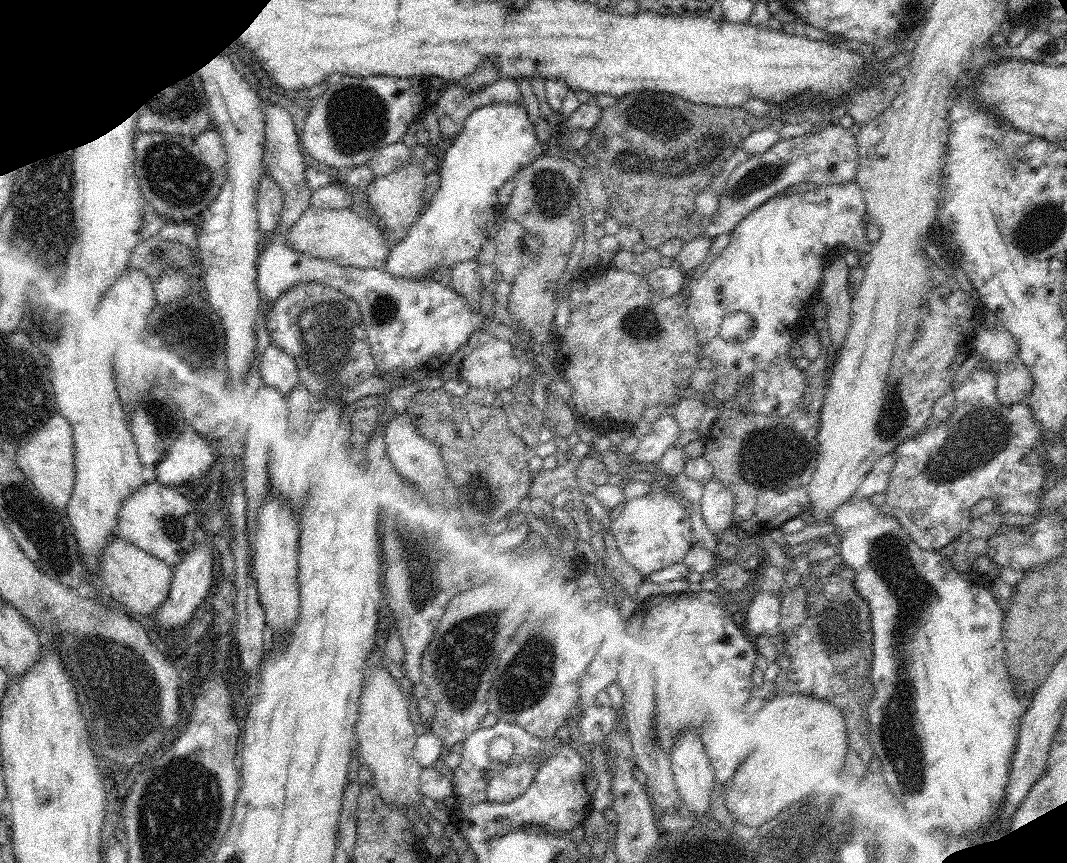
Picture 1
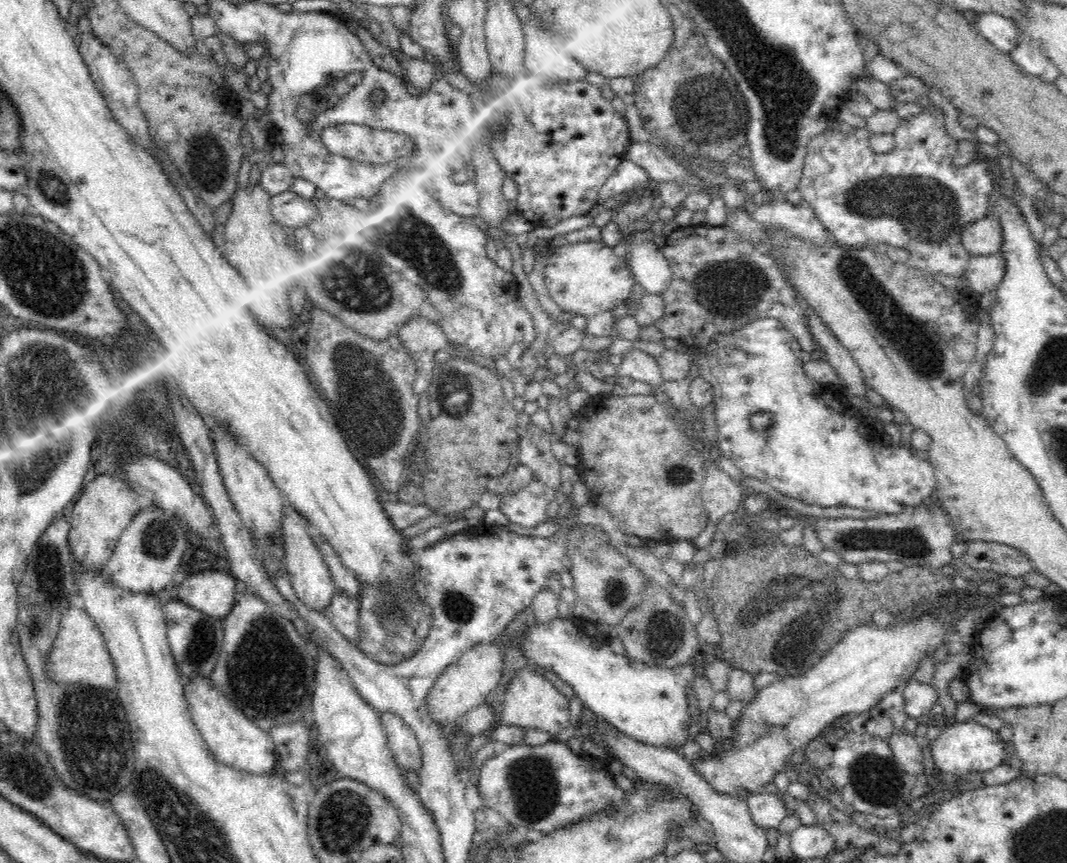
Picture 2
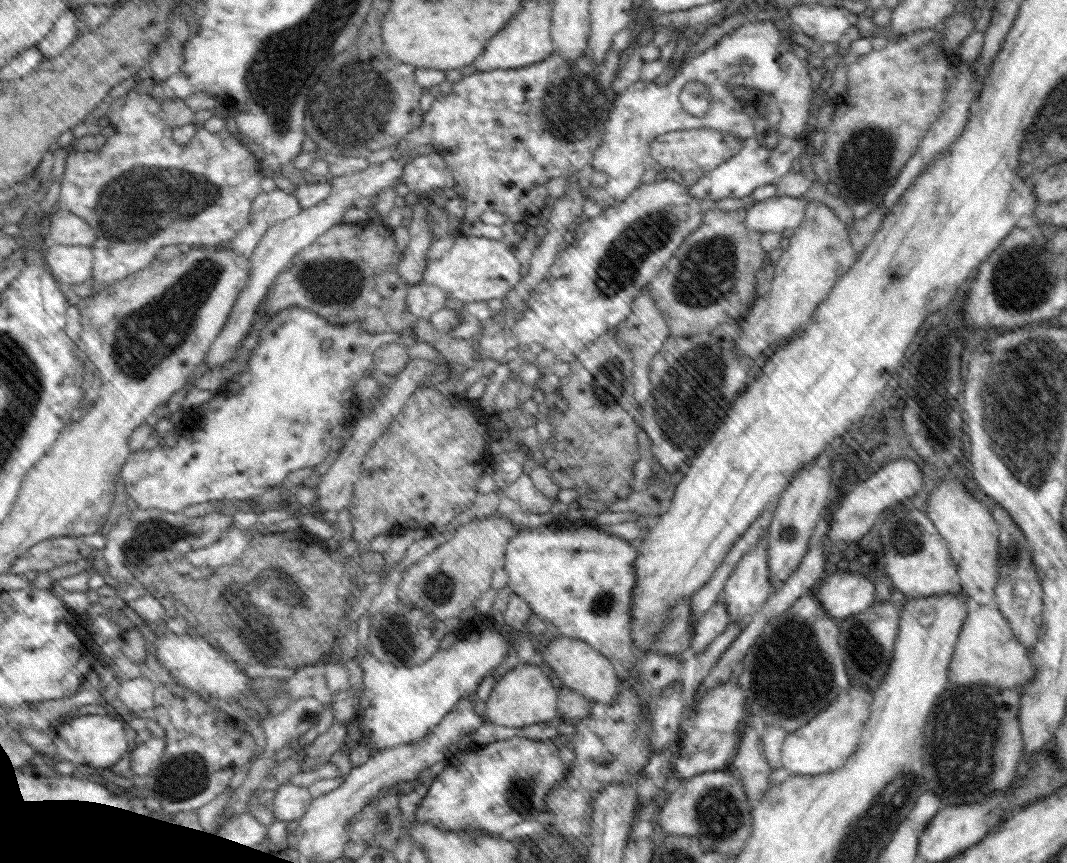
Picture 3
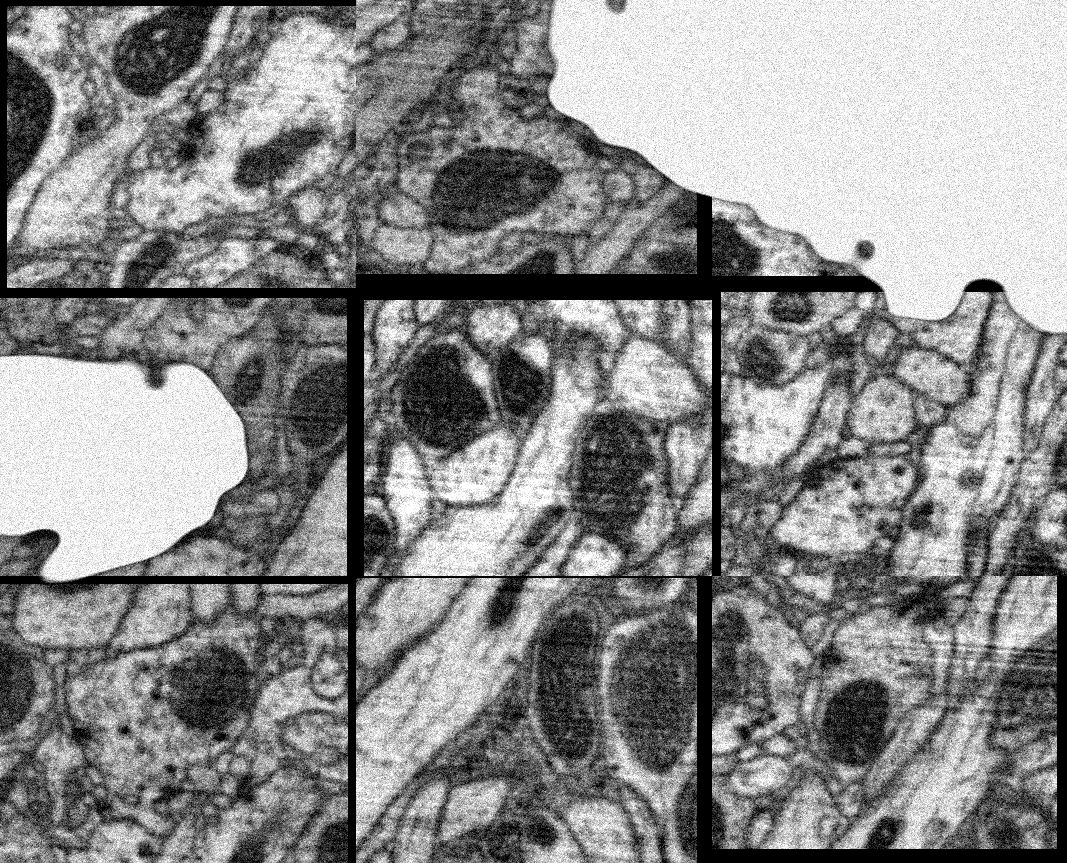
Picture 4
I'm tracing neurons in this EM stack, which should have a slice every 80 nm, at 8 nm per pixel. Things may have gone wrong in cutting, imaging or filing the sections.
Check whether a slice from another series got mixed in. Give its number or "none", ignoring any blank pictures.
none

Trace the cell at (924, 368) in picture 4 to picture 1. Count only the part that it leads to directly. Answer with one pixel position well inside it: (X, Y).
(342, 236)

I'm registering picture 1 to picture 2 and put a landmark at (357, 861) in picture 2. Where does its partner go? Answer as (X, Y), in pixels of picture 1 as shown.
(172, 136)

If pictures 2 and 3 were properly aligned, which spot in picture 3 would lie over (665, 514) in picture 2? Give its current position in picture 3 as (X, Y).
(395, 510)

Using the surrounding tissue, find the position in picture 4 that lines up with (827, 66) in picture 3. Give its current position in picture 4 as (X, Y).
(817, 627)

